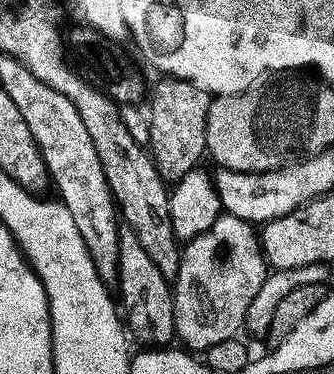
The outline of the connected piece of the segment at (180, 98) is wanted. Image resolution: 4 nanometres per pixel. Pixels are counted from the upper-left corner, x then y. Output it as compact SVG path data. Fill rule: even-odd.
M162 77L152 87L154 104L148 107L148 118L152 137L149 150L152 158L167 184L176 185L188 173L192 173L207 154L206 134L212 97L204 89L192 85L183 79Z

